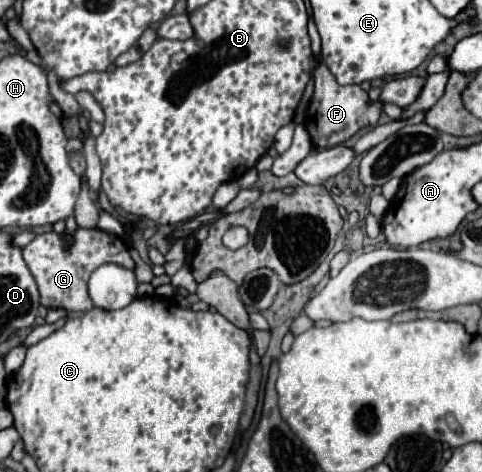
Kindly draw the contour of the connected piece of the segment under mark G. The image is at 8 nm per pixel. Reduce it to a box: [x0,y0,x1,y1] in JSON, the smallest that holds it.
[22,229,134,311]

